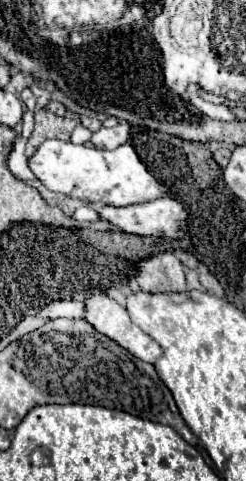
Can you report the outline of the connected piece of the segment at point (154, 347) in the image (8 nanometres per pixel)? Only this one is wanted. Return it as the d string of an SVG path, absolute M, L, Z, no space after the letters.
M94 292L82 302L86 308L82 320L94 326L94 330L98 330L100 334L112 338L118 346L128 350L138 360L154 362L162 354L160 344L154 342L146 332L142 332L130 320L126 308L106 292Z

